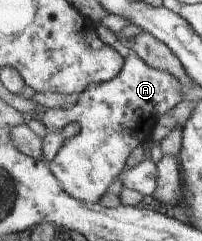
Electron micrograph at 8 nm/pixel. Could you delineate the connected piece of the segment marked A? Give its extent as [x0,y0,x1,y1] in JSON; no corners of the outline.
[32,53,184,203]

